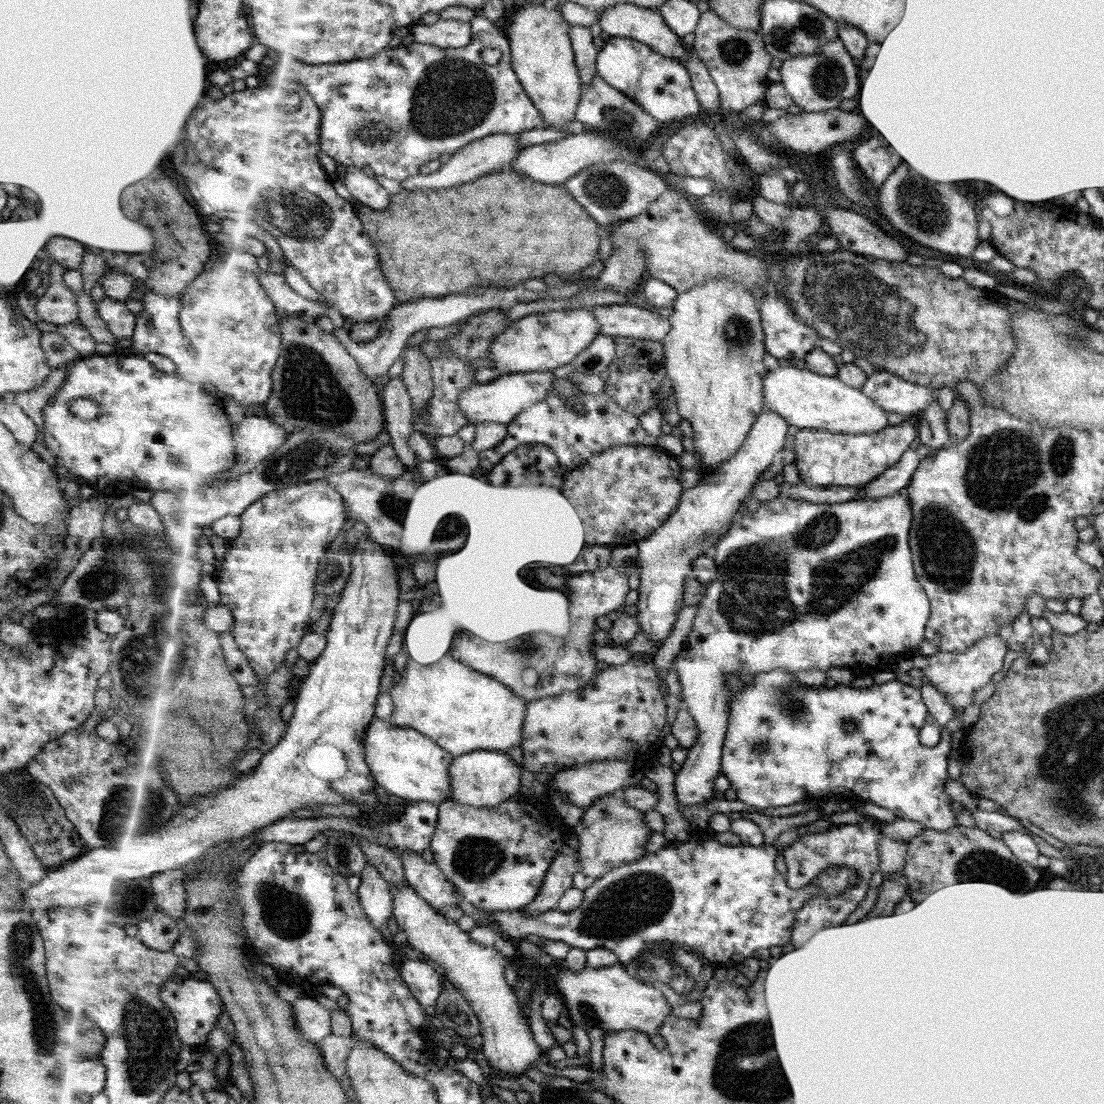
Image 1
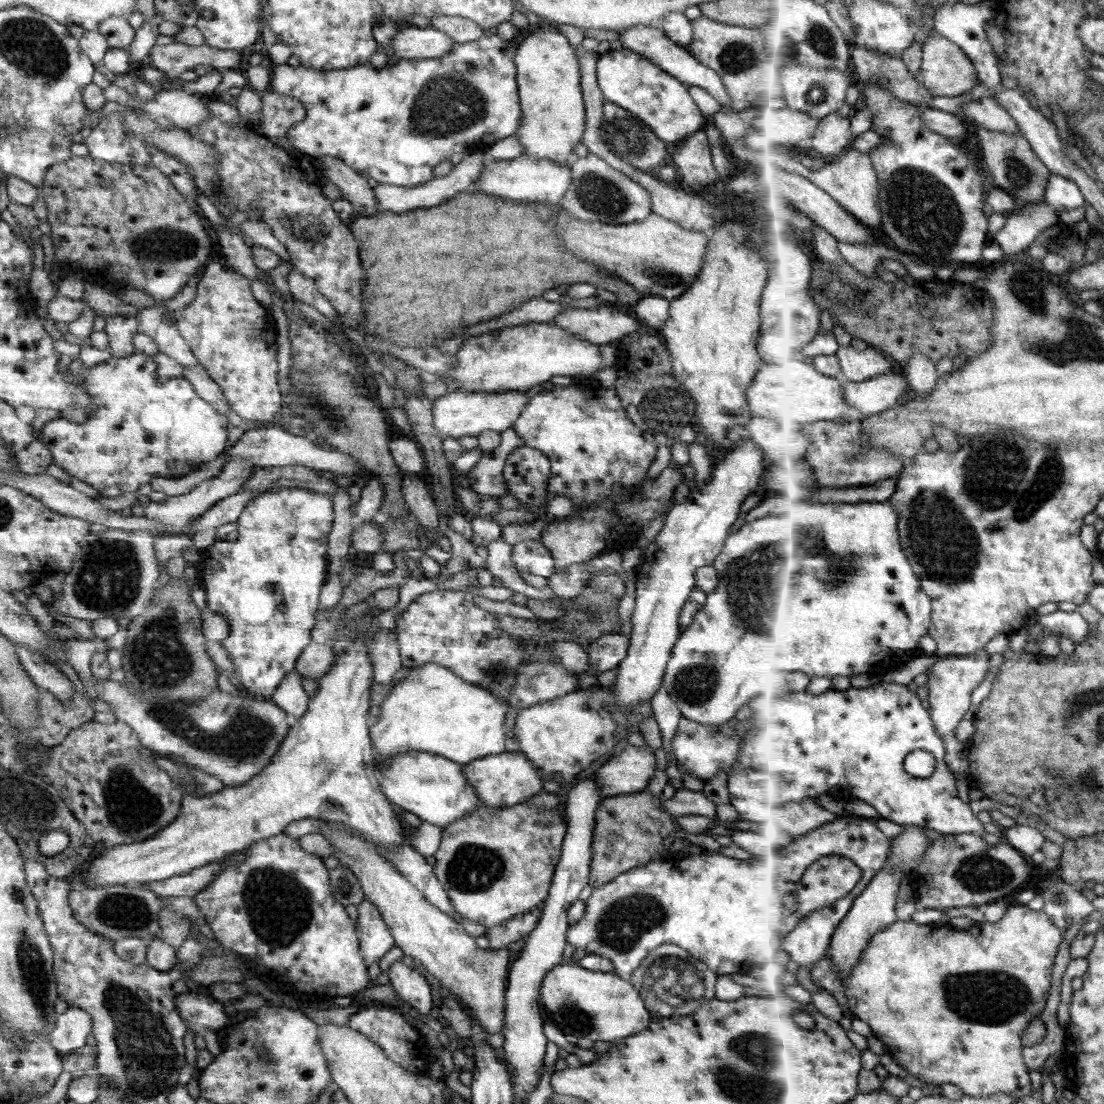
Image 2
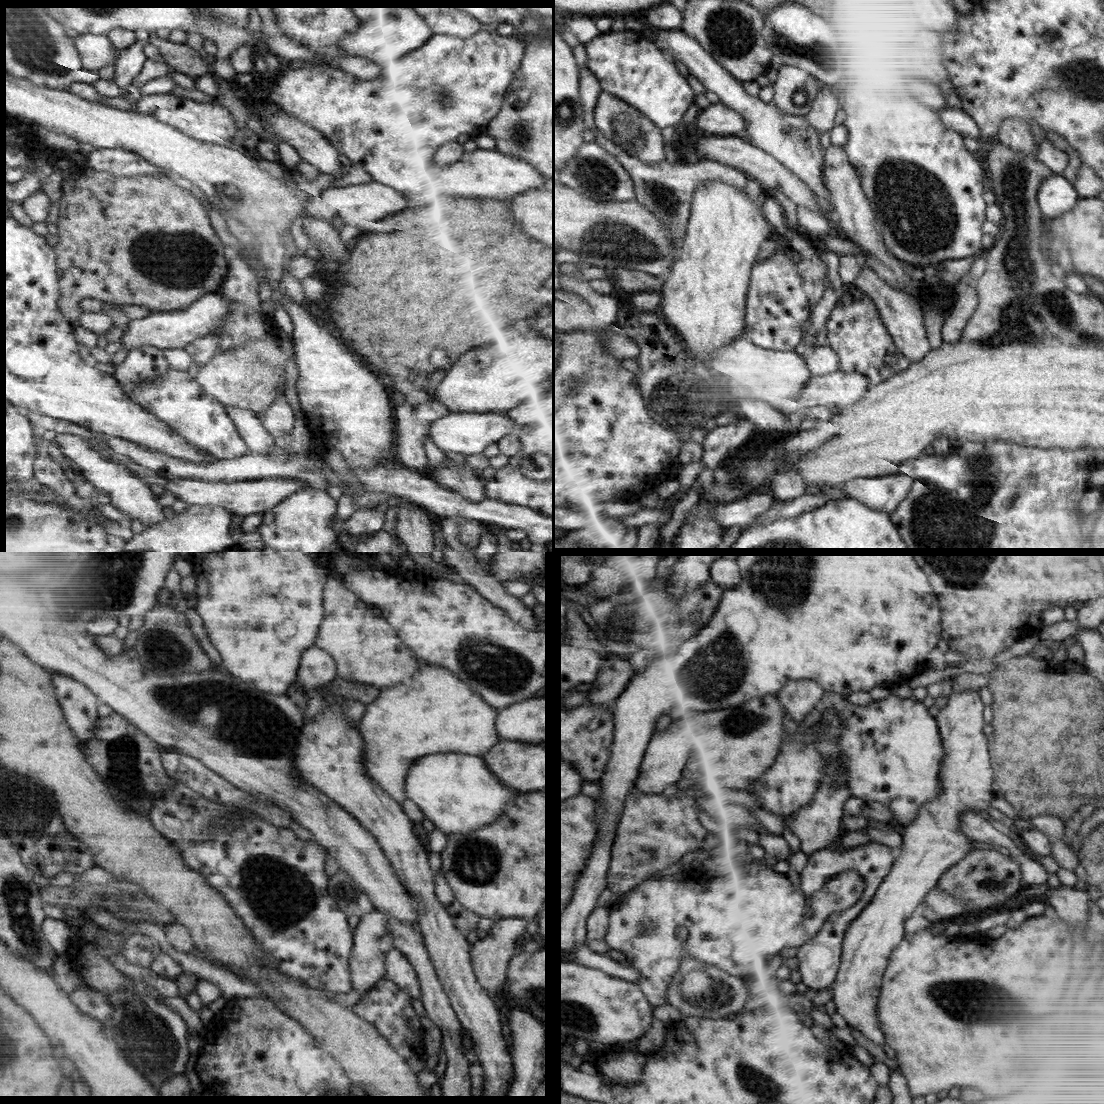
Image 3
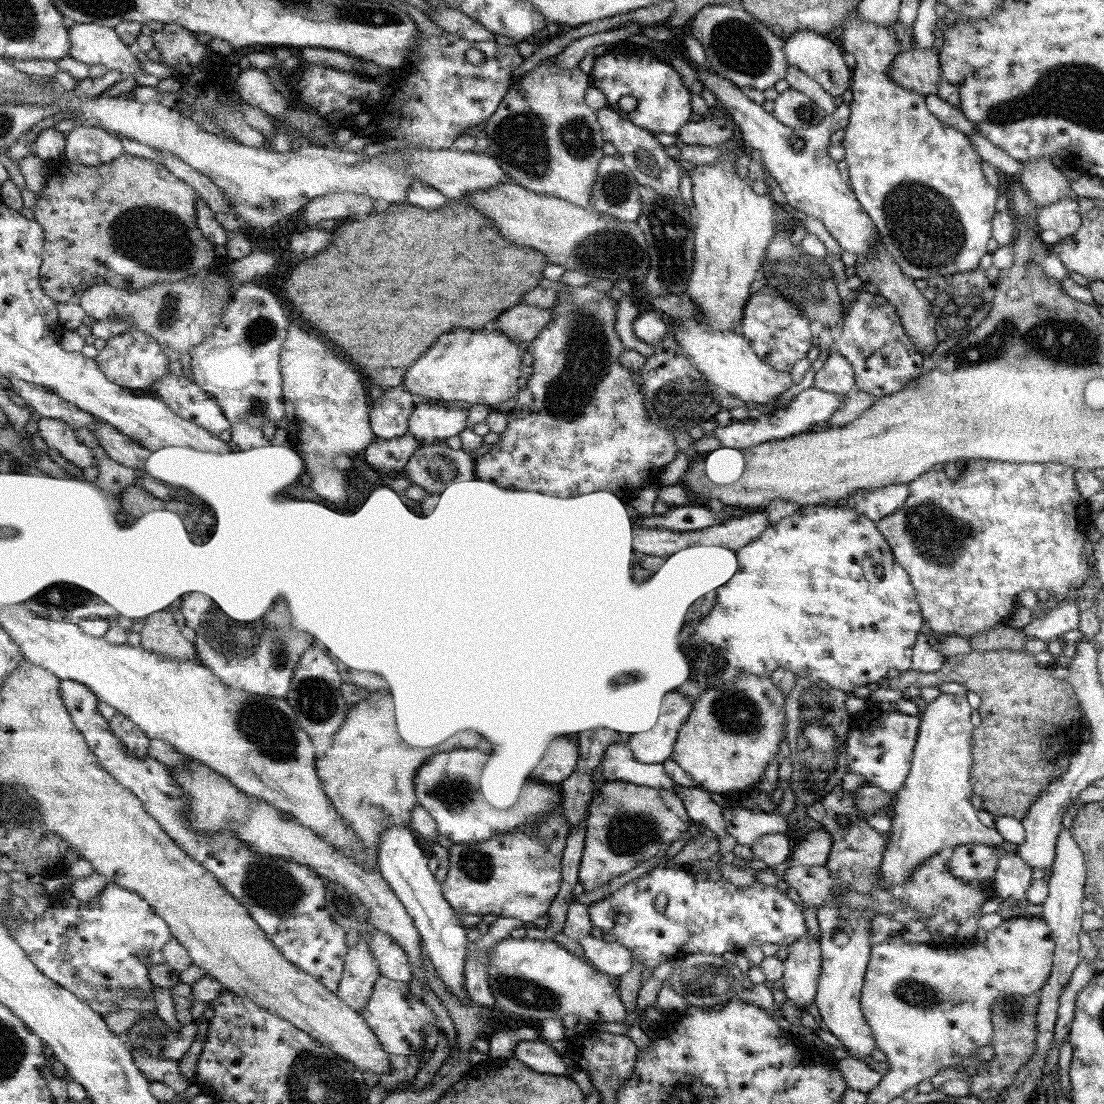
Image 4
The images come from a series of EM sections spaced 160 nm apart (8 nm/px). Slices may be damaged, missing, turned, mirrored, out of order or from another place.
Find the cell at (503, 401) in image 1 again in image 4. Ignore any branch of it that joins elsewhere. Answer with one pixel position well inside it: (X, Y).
(432, 421)

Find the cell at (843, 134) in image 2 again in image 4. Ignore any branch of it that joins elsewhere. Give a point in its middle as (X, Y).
(796, 80)

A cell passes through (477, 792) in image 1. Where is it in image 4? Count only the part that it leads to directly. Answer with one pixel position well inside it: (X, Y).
(551, 757)

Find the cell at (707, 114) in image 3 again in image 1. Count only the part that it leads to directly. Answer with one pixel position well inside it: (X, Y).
(806, 131)

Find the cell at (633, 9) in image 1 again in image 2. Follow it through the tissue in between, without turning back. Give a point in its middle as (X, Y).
(653, 43)

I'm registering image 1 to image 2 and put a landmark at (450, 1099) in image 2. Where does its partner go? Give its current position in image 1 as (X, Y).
(451, 1089)

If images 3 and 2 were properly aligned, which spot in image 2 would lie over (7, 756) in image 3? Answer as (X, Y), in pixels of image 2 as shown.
(4, 761)

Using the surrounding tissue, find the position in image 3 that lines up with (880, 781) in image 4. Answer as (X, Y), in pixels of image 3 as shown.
(896, 785)

